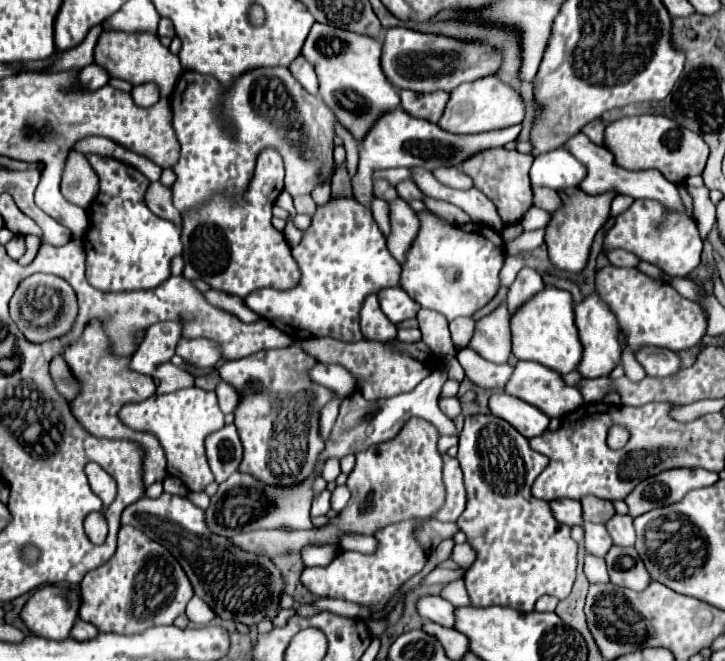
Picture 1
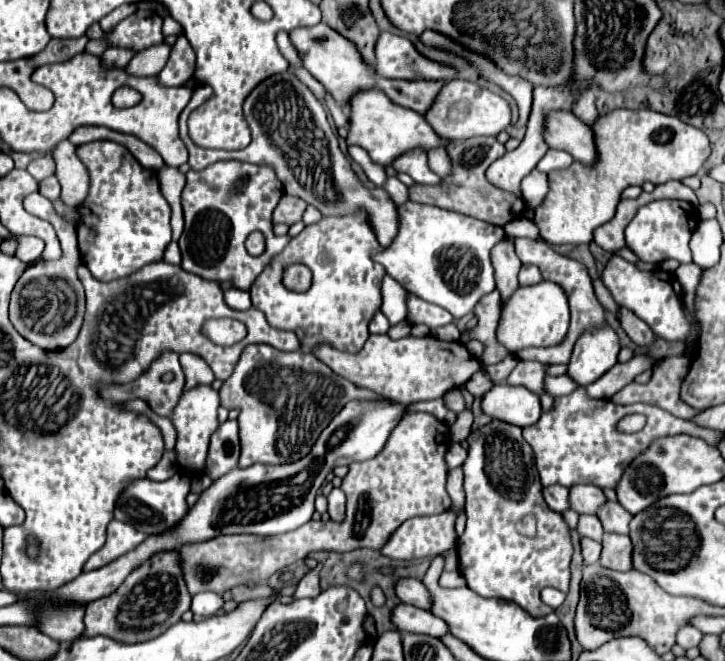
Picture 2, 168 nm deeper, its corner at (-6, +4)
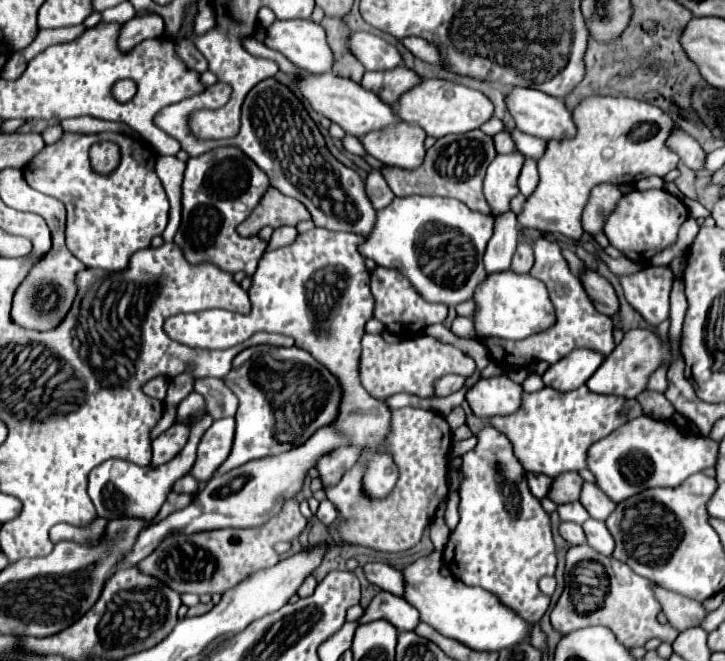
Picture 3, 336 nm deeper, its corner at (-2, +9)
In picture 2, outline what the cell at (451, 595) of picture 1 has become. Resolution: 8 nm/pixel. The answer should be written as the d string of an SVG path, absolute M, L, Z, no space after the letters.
M443 572L439 584L443 588L459 588L459 586L465 586L465 578L459 572Z

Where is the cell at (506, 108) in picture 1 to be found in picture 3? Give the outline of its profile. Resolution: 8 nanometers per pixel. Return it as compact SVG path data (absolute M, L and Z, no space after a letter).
M425 79L421 85L405 93L405 97L395 105L395 113L405 123L419 125L427 135L439 139L449 133L467 133L471 129L479 129L493 117L493 103L477 89L445 79Z

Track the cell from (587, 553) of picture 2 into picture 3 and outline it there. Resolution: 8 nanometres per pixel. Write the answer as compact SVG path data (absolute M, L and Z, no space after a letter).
M561 523L559 533L561 533L561 537L563 537L569 545L583 545L583 543L585 543L583 527L579 527L577 523Z

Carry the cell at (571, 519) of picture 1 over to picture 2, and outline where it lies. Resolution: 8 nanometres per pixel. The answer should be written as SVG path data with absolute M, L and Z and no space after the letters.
M547 486L543 488L543 498L547 502L547 506L551 506L551 510L555 512L563 512L569 508L569 488L565 486Z

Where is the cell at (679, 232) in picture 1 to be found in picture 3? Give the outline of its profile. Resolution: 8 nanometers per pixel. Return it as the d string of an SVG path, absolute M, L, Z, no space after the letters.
M633 189L625 195L605 225L605 235L613 247L617 247L627 259L635 263L649 263L653 255L671 247L677 241L679 227L689 217L685 203L667 193L665 189L651 189L651 191L637 191Z

